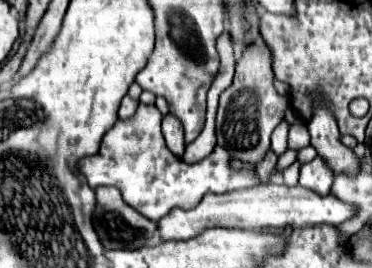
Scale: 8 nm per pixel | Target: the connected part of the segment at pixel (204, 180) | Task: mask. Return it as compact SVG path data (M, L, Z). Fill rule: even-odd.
M140 104L130 120L118 120L116 126L104 136L100 152L96 156L82 158L78 164L90 188L116 186L126 204L152 222L158 222L158 218L166 216L172 208L194 208L208 192L222 194L260 184L256 172L232 170L230 154L226 154L222 146L216 146L204 160L186 164L168 150L160 130L160 120L162 114L158 114L158 108L148 104Z

